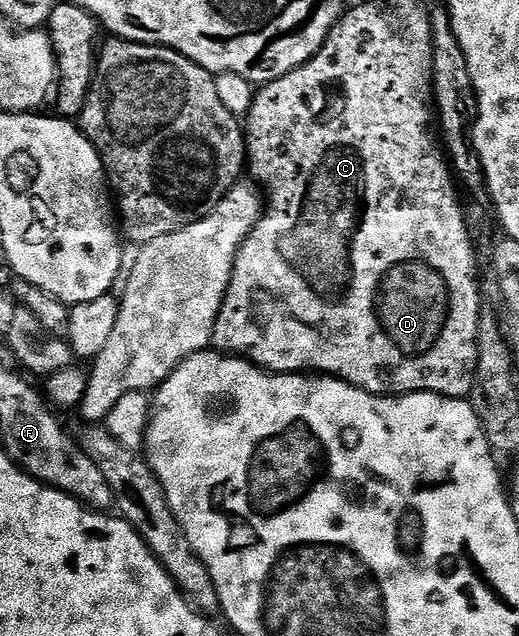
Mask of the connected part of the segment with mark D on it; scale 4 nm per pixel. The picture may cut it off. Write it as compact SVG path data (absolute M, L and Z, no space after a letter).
M387 269L379 275L377 283L375 283L375 289L373 289L373 297L375 297L375 291L379 291L377 299L379 303L377 305L385 305L385 307L377 307L377 313L383 313L383 315L373 315L379 331L383 333L383 337L387 337L387 341L407 359L407 361L425 361L429 359L429 355L435 351L435 347L441 343L441 337L447 329L447 325L451 323L451 315L453 315L453 291L451 291L451 285L445 277L445 273L439 273L443 275L445 283L433 283L433 281L439 281L439 275L437 275L437 269L431 269L427 273L427 279L431 277L431 283L417 283L415 287L407 281L401 287L391 289L389 285L385 283L393 283L395 279L387 279L385 277Z

